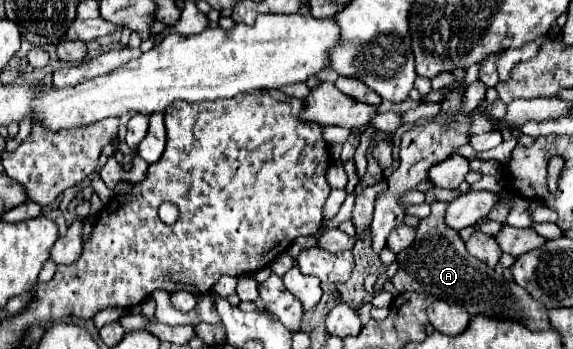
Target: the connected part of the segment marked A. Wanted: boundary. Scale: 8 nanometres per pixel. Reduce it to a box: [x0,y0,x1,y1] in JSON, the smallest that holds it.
[392,201,550,331]

